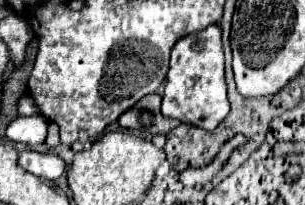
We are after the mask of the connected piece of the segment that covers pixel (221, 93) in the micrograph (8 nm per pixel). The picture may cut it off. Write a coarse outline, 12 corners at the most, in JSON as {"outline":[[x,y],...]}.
{"outline":[[219,26],[177,40],[161,112],[213,130],[227,116]]}

